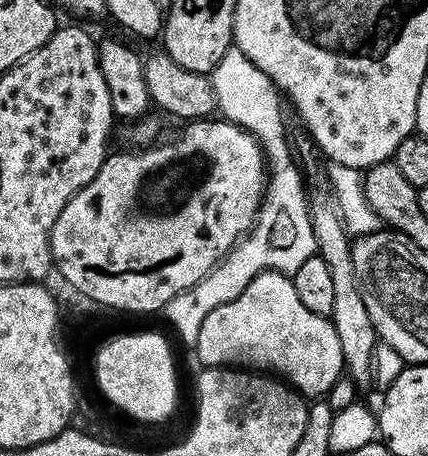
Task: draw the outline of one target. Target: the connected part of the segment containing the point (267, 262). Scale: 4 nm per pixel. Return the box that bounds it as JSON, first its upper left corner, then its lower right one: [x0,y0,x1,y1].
[164,49,316,347]

